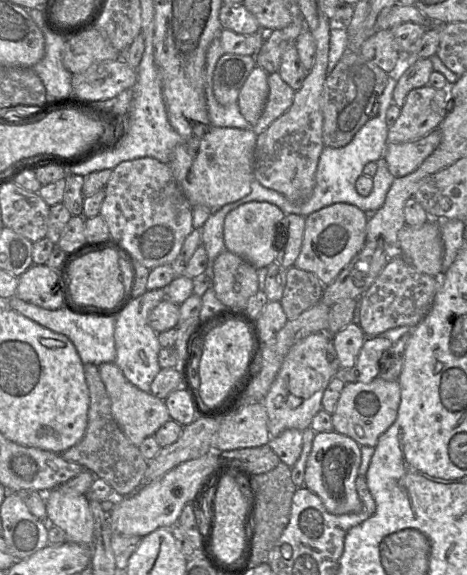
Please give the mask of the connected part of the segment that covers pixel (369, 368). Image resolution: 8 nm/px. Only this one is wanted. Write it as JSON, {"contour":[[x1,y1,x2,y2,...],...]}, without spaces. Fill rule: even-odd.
{"contour":[[367,337,355,365,348,370,342,370,342,378,346,383,370,383,379,377,378,361,385,351,392,348,393,344,387,338]]}

